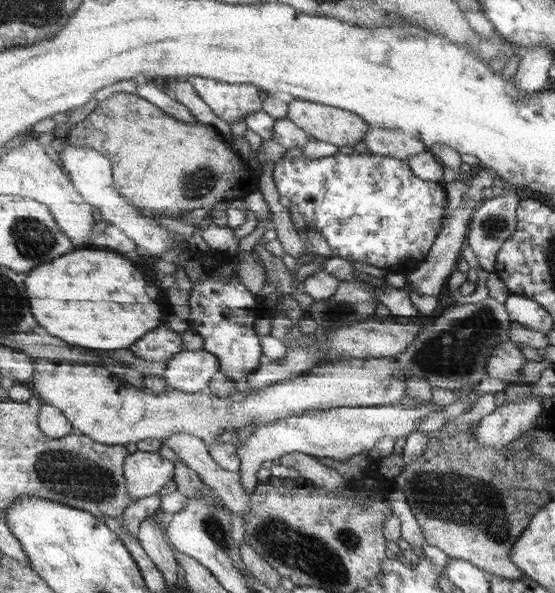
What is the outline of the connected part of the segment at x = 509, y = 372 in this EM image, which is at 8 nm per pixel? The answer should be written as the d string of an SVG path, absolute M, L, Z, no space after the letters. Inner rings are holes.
M509 340L500 343L492 351L492 357L489 364L486 364L486 369L490 377L509 381L511 384L521 384L519 377L527 361L530 360L525 359L525 355L521 353L516 343Z

